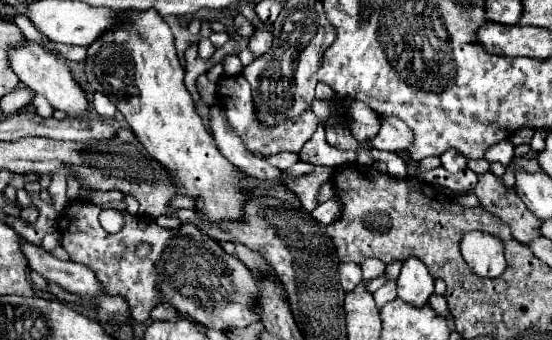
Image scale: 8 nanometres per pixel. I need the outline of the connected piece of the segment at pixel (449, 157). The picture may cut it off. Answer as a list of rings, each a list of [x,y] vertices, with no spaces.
[[[448,150],[440,156],[440,162],[442,162],[442,168],[446,168],[448,172],[456,174],[460,170],[466,168],[466,158],[462,154],[458,154],[456,150]]]

